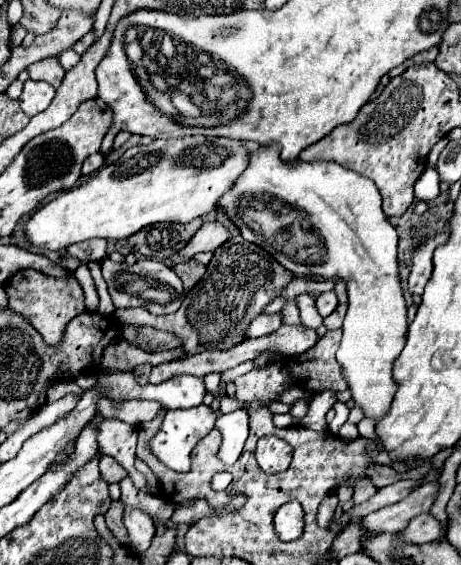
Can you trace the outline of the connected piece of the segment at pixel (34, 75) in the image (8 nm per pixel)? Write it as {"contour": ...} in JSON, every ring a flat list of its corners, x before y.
{"contour":[[47,57,43,61,37,61,37,63,29,65,27,73,29,73,31,79,35,79,35,81,47,81,47,83,51,83,57,89,61,85,61,81,63,81,65,69,61,67,61,63,59,63,57,57]]}

